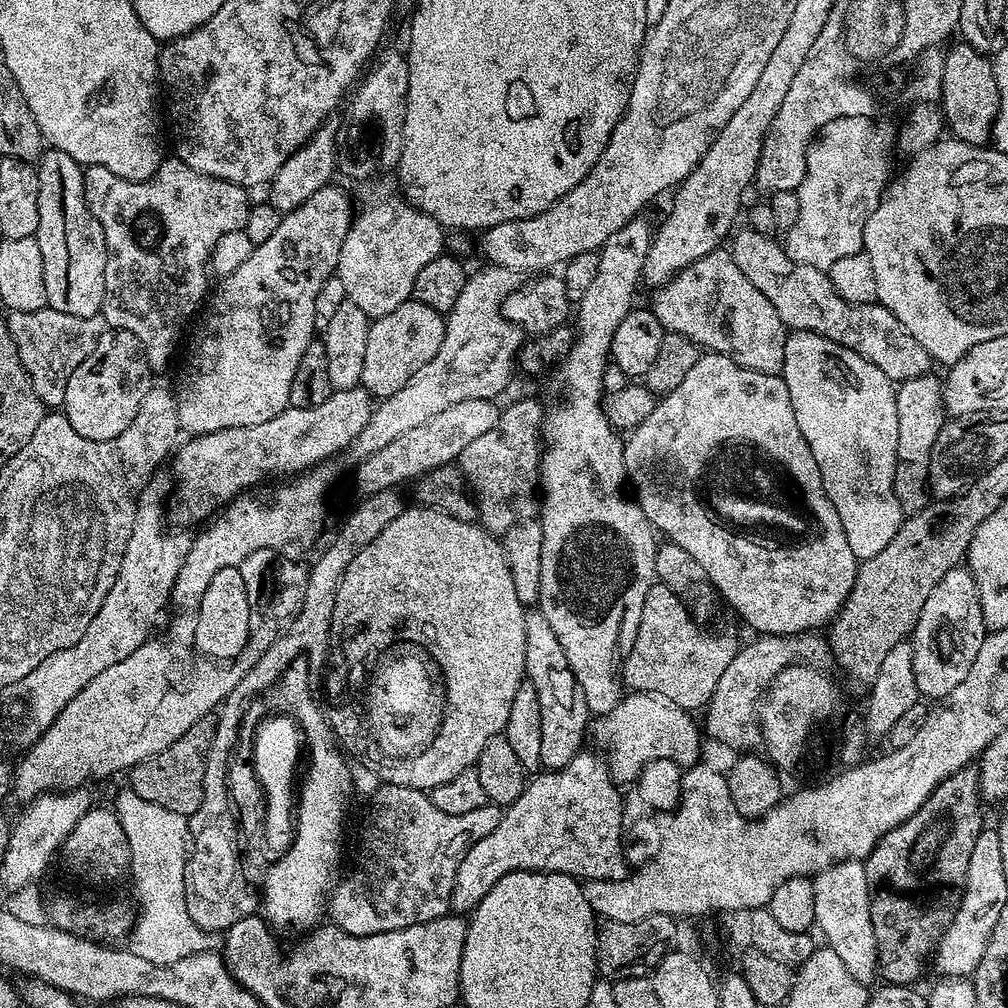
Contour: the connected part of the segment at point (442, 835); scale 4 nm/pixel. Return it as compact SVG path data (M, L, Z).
M381 783L370 800L376 805L360 828L352 873L333 887L326 901L327 919L332 919L329 921L346 934L369 936L390 930L406 930L406 926L418 926L422 922L449 915L454 874L458 874L458 866L466 850L498 826L501 805L489 802L478 810L470 810L470 814L445 814L432 804L427 791L386 783Z

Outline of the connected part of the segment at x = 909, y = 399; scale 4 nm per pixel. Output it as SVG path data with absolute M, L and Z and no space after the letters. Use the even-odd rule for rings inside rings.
M932 374L915 376L903 381L896 390L898 406L898 458L894 466L894 494L905 514L922 510L930 502L928 463L930 450L942 430L946 413L942 403L942 384Z

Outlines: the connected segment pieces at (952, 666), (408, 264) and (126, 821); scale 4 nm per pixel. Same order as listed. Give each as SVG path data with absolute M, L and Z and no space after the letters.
M964 566L946 570L942 582L930 590L930 598L926 598L926 606L922 606L922 614L918 614L916 628L910 637L914 682L921 697L939 702L948 696L950 690L970 674L970 666L974 666L974 658L978 658L985 635L980 595L971 571Z
M372 188L364 196L364 209L361 212L359 209L358 214L352 217L352 224L338 254L334 275L342 282L345 297L352 300L354 306L362 310L362 314L370 318L385 316L390 314L390 310L398 310L402 302L412 299L414 278L418 278L418 273L422 266L426 266L426 262L434 262L434 258L438 258L445 248L446 232L438 221L425 212L418 211L399 191Z
M130 787L121 788L114 811L122 822L122 830L126 830L126 842L132 855L130 877L136 883L135 903L138 905L130 929L131 952L149 962L166 964L209 951L213 947L213 933L201 930L186 910L184 864L190 847L188 817L154 806L154 802L146 802L146 798L138 798Z

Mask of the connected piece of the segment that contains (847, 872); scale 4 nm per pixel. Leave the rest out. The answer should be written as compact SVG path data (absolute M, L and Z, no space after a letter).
M844 860L840 864L831 864L826 870L816 873L812 880L814 886L814 914L816 915L815 927L825 936L827 947L842 958L842 966L850 970L855 980L869 982L876 980L878 969L876 967L876 947L874 946L874 926L870 922L870 893L868 879L863 863L859 860Z

